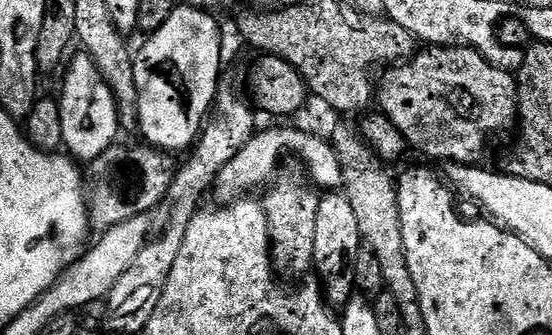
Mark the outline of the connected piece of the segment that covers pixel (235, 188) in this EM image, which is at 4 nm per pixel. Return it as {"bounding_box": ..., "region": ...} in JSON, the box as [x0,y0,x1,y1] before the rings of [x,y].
{"bounding_box":[215,126,342,202],"region":[[[287,126],[287,128],[269,128],[266,132],[258,131],[251,138],[251,142],[247,142],[247,146],[243,146],[243,150],[239,150],[235,158],[231,158],[231,162],[223,166],[223,170],[217,175],[215,192],[222,196],[222,201],[232,202],[242,194],[252,193],[249,191],[259,187],[260,184],[268,185],[278,171],[277,159],[284,152],[294,152],[295,155],[301,156],[300,163],[310,181],[318,189],[337,190],[342,187],[341,164],[337,160],[332,143],[320,140],[319,137],[312,137],[311,134],[298,132],[293,126]]]}

